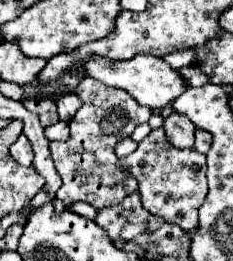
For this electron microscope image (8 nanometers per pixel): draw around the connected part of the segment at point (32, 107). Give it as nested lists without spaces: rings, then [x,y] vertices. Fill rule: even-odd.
[[[36,98],[36,100],[24,100],[22,102],[30,112],[34,112],[40,118],[40,124],[46,128],[50,124],[58,122],[58,112],[56,112],[56,104],[48,98]]]

